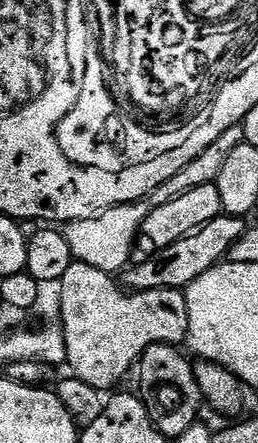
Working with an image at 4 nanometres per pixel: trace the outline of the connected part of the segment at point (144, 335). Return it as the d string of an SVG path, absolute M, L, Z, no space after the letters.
M72 261L71 267L57 282L59 288L59 314L63 317L61 329L67 349L67 363L74 377L85 380L101 392L110 391L127 373L132 373L146 346L154 342L179 344L187 337L189 312L187 295L182 289L177 290L136 290L128 292L112 275L101 272L84 262Z

